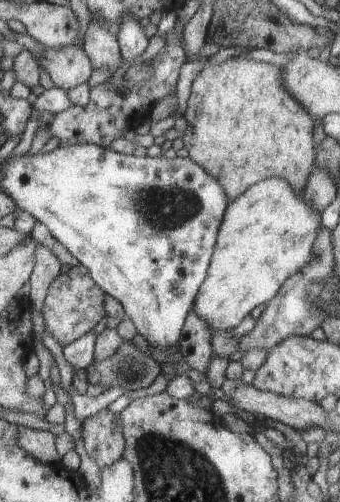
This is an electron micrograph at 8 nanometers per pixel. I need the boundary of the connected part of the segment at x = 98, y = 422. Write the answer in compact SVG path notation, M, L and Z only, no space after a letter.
M107 408L82 422L83 446L89 457L103 469L123 458L125 439L119 419Z

